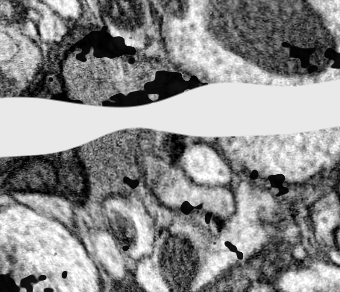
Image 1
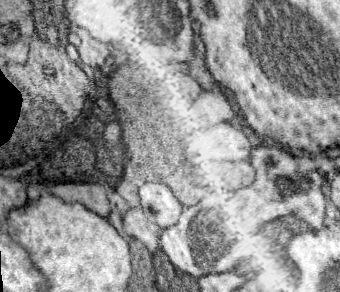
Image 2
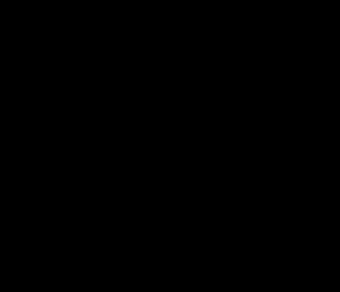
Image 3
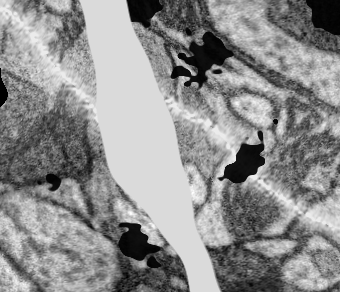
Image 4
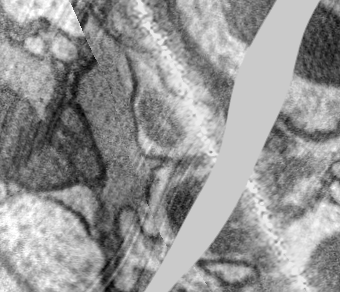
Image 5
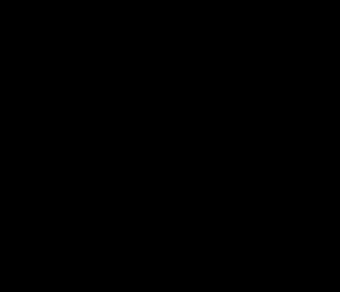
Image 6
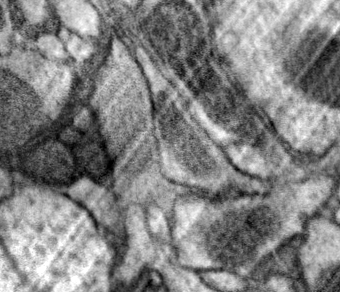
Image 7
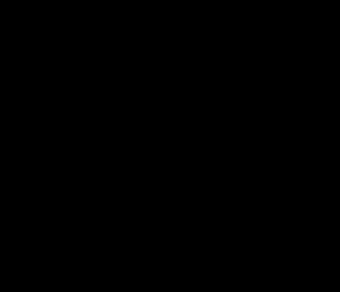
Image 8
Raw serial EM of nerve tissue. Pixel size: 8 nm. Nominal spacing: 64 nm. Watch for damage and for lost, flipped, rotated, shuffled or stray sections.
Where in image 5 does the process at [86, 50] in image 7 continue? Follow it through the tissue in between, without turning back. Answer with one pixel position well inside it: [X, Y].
[62, 48]

